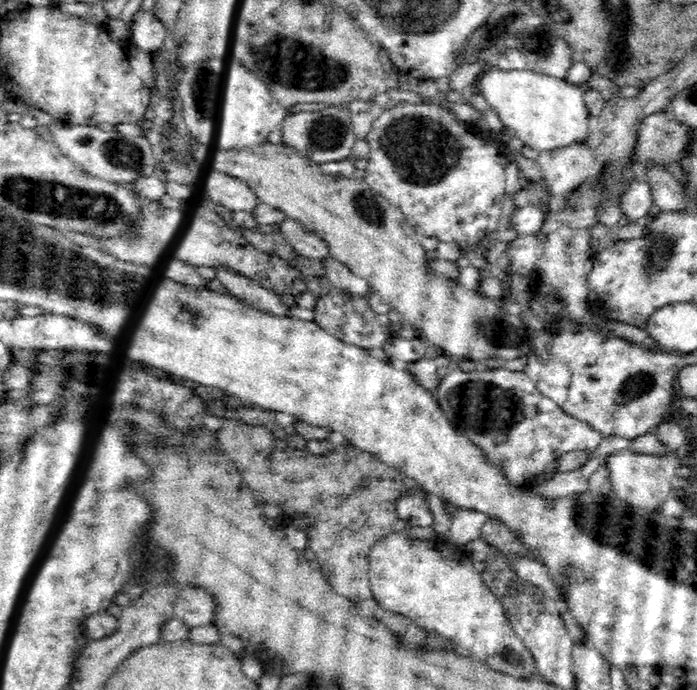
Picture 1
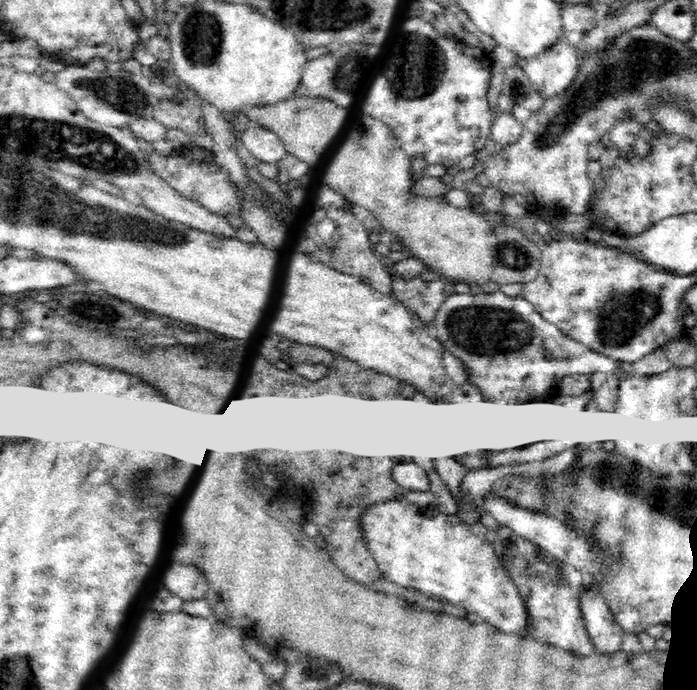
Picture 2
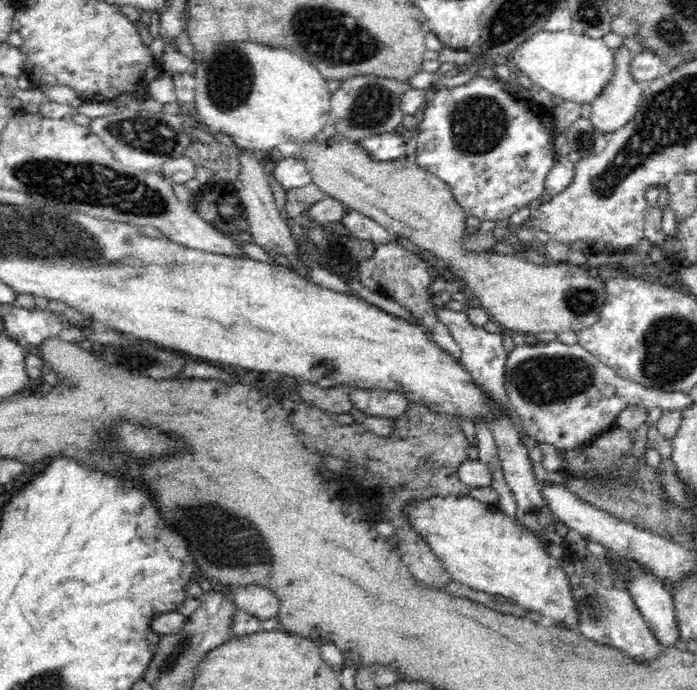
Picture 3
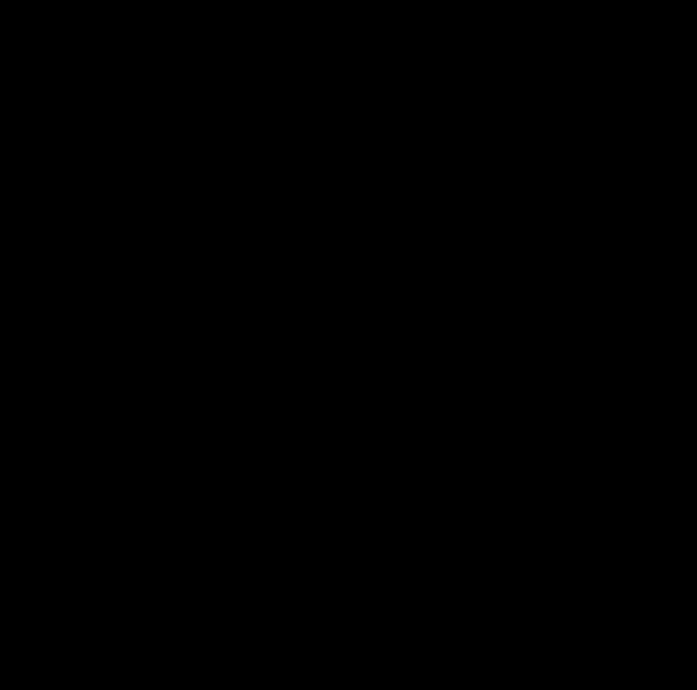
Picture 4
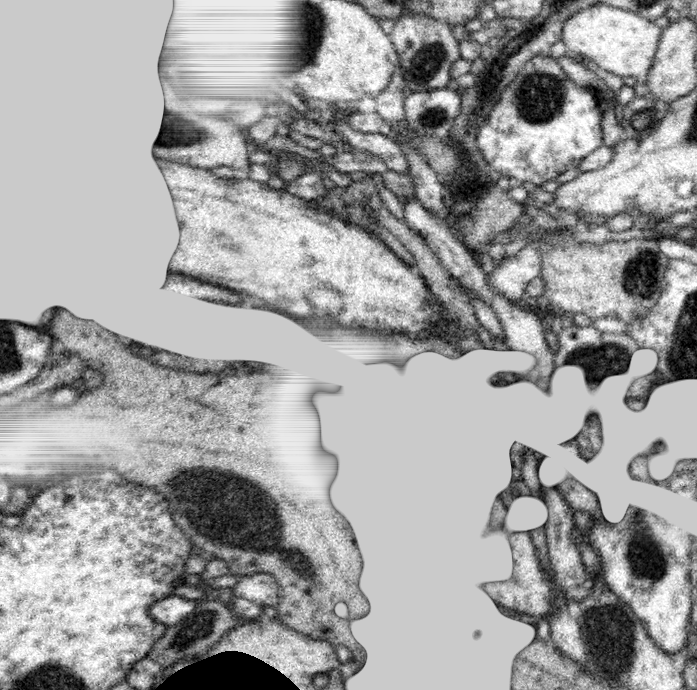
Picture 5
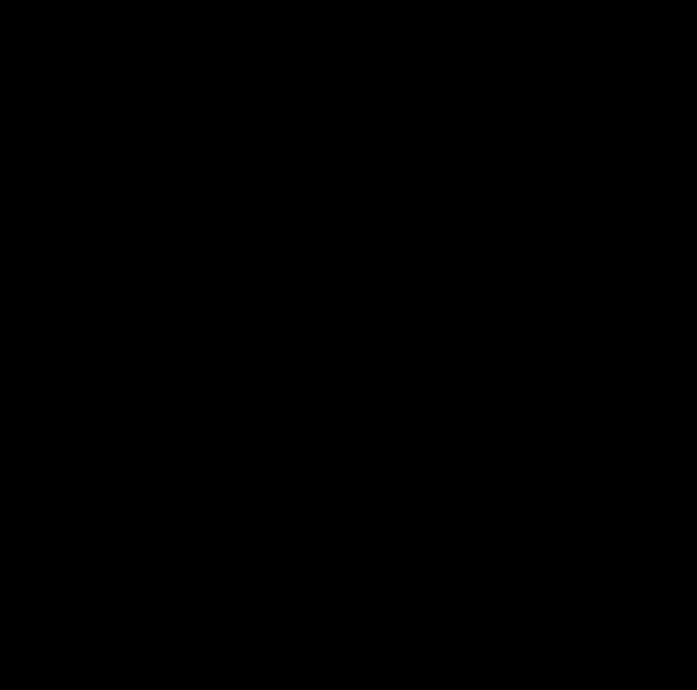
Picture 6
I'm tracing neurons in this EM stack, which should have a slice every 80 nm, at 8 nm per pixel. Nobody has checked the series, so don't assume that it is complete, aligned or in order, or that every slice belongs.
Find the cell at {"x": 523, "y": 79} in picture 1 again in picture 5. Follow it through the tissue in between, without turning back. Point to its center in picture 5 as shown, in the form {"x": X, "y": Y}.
{"x": 621, "y": 43}

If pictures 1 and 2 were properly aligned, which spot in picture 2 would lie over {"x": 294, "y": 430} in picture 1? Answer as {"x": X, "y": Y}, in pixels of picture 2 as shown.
{"x": 290, "y": 355}

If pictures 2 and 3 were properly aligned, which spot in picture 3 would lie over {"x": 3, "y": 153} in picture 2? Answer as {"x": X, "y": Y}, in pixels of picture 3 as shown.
{"x": 33, "y": 199}

